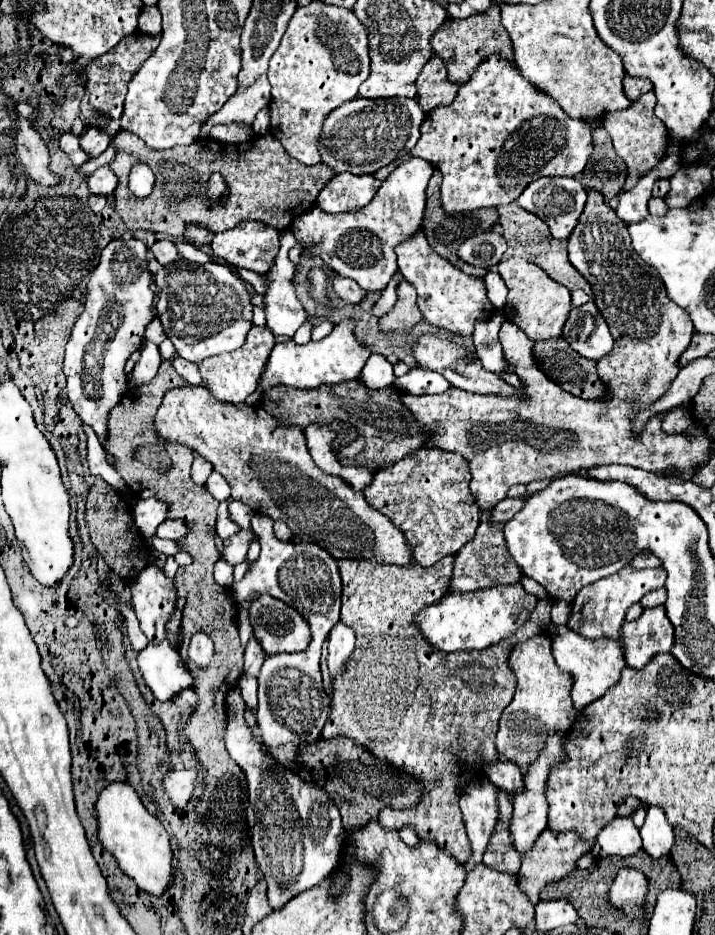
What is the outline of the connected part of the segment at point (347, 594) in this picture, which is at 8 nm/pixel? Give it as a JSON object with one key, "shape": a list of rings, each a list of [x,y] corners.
{"shape":[[[444,557],[438,565],[422,567],[418,563],[410,567],[398,565],[380,565],[376,561],[364,559],[342,559],[340,575],[342,575],[342,615],[340,619],[350,625],[356,633],[356,649],[346,661],[344,671],[338,673],[332,685],[332,711],[324,725],[322,739],[332,737],[350,737],[358,741],[378,759],[388,761],[390,765],[426,781],[426,793],[422,801],[414,809],[392,809],[386,807],[380,811],[378,821],[384,829],[400,829],[402,825],[410,825],[416,829],[420,839],[434,839],[440,847],[448,849],[460,863],[466,863],[470,857],[470,841],[466,837],[466,829],[462,825],[462,813],[458,809],[458,799],[464,787],[476,779],[482,779],[482,761],[496,761],[498,751],[494,749],[494,737],[498,731],[498,719],[504,707],[512,701],[516,681],[514,673],[508,667],[510,647],[526,641],[538,633],[544,633],[550,623],[550,597],[538,601],[532,617],[506,641],[492,645],[482,651],[462,651],[444,655],[442,651],[434,651],[434,647],[422,637],[414,613],[424,609],[426,605],[434,605],[440,597],[446,595],[452,579],[454,561],[452,557]]]}

